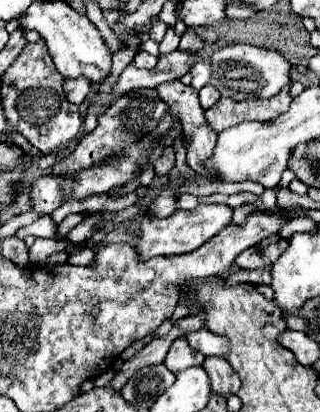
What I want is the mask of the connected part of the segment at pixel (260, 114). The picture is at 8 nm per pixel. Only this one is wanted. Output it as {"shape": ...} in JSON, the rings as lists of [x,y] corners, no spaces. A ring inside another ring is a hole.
{"shape":[[[286,85],[278,95],[268,99],[254,99],[248,101],[232,101],[228,97],[222,97],[212,109],[206,111],[208,123],[214,125],[216,131],[238,125],[240,121],[270,121],[278,115],[286,113],[286,109],[292,103],[290,85]]]}

